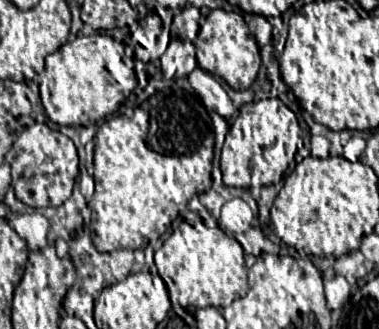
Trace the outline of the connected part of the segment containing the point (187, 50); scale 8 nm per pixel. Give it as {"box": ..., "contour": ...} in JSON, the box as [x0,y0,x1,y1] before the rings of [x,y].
{"box":[160,39,198,79],"contour":[[[171,39],[160,57],[160,65],[165,79],[186,77],[198,66],[194,44],[189,40]]]}

